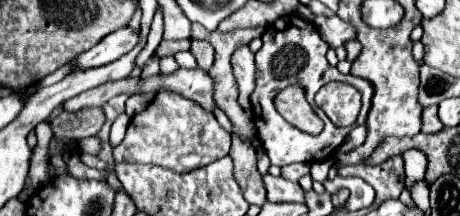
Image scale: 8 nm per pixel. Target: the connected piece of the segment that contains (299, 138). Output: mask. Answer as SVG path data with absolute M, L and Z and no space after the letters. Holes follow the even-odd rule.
M288 18L284 22L284 30L280 30L278 26L270 26L264 36L262 36L262 48L256 52L256 90L252 94L252 110L254 110L254 124L256 124L256 136L262 142L262 148L266 150L268 158L272 164L276 166L286 166L292 162L316 162L316 160L324 160L328 158L336 148L342 146L344 138L350 134L352 128L336 128L326 114L316 106L314 96L316 92L328 84L328 82L344 82L344 84L352 84L361 94L362 108L358 115L356 124L364 124L368 110L370 110L370 100L372 100L372 84L368 84L368 80L360 80L352 74L340 74L334 66L330 66L326 62L326 50L328 44L320 38L320 34L316 32L314 24L300 20L300 18ZM288 86L302 86L306 90L306 98L310 102L310 106L316 110L316 114L324 120L324 130L316 136L300 132L298 128L294 128L290 122L286 122L274 106L274 98L280 90L288 88Z

